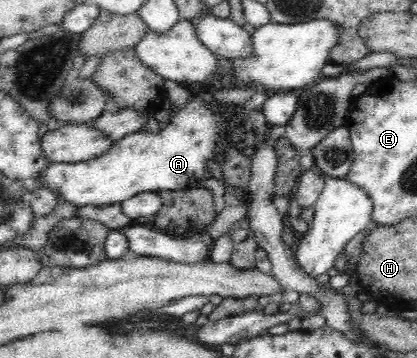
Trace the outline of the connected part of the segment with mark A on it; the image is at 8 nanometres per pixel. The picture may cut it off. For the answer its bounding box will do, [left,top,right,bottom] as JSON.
[36,102,228,208]

